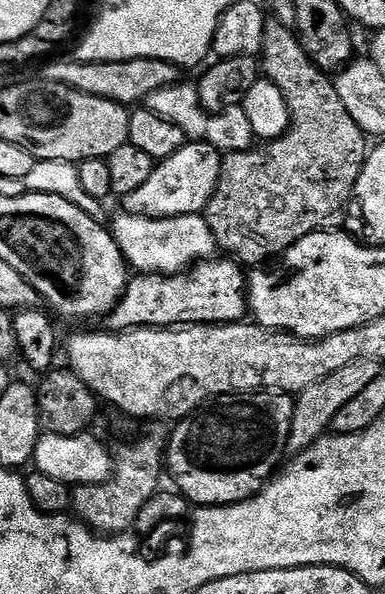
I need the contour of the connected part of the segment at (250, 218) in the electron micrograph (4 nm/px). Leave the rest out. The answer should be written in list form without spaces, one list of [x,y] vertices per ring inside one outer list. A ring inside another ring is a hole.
[[[268,18],[265,25],[265,43],[261,52],[261,71],[266,78],[277,85],[277,89],[281,89],[281,93],[285,97],[287,107],[291,111],[291,126],[280,139],[273,139],[264,142],[262,145],[255,145],[250,151],[228,151],[223,155],[223,176],[219,182],[219,187],[215,190],[215,196],[209,201],[205,218],[209,229],[215,237],[216,244],[220,248],[223,247],[228,256],[234,257],[240,264],[255,263],[251,265],[263,265],[266,259],[282,256],[283,252],[288,251],[293,244],[301,241],[301,237],[305,237],[314,231],[325,231],[328,229],[339,229],[343,223],[343,206],[347,202],[352,202],[355,194],[355,182],[361,173],[363,163],[367,160],[369,150],[368,136],[363,134],[363,130],[357,125],[357,121],[353,121],[353,117],[349,117],[349,109],[345,109],[345,104],[341,101],[341,97],[337,97],[337,89],[335,88],[334,78],[328,72],[322,71],[315,62],[309,57],[309,53],[305,53],[305,49],[301,45],[298,34],[292,28],[281,25],[278,19]]]

